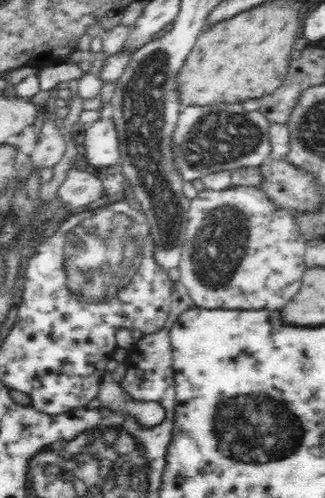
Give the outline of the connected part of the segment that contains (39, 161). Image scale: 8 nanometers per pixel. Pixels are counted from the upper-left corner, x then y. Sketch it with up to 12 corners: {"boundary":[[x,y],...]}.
{"boundary":[[45,121],[29,152],[35,169],[53,168],[65,155],[67,135]]}

